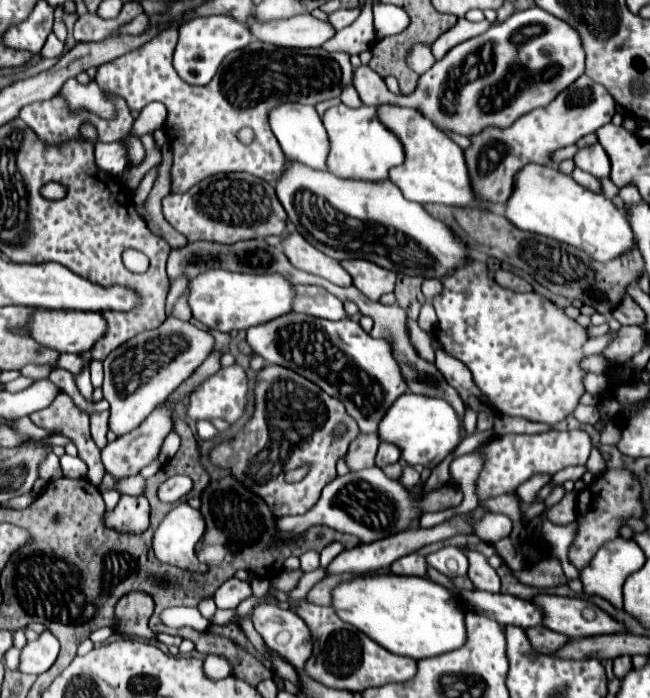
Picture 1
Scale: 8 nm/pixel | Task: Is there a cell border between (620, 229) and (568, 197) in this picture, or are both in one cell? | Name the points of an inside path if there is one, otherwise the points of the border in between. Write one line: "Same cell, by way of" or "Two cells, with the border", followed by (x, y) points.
Same cell, by way of (594, 212)

